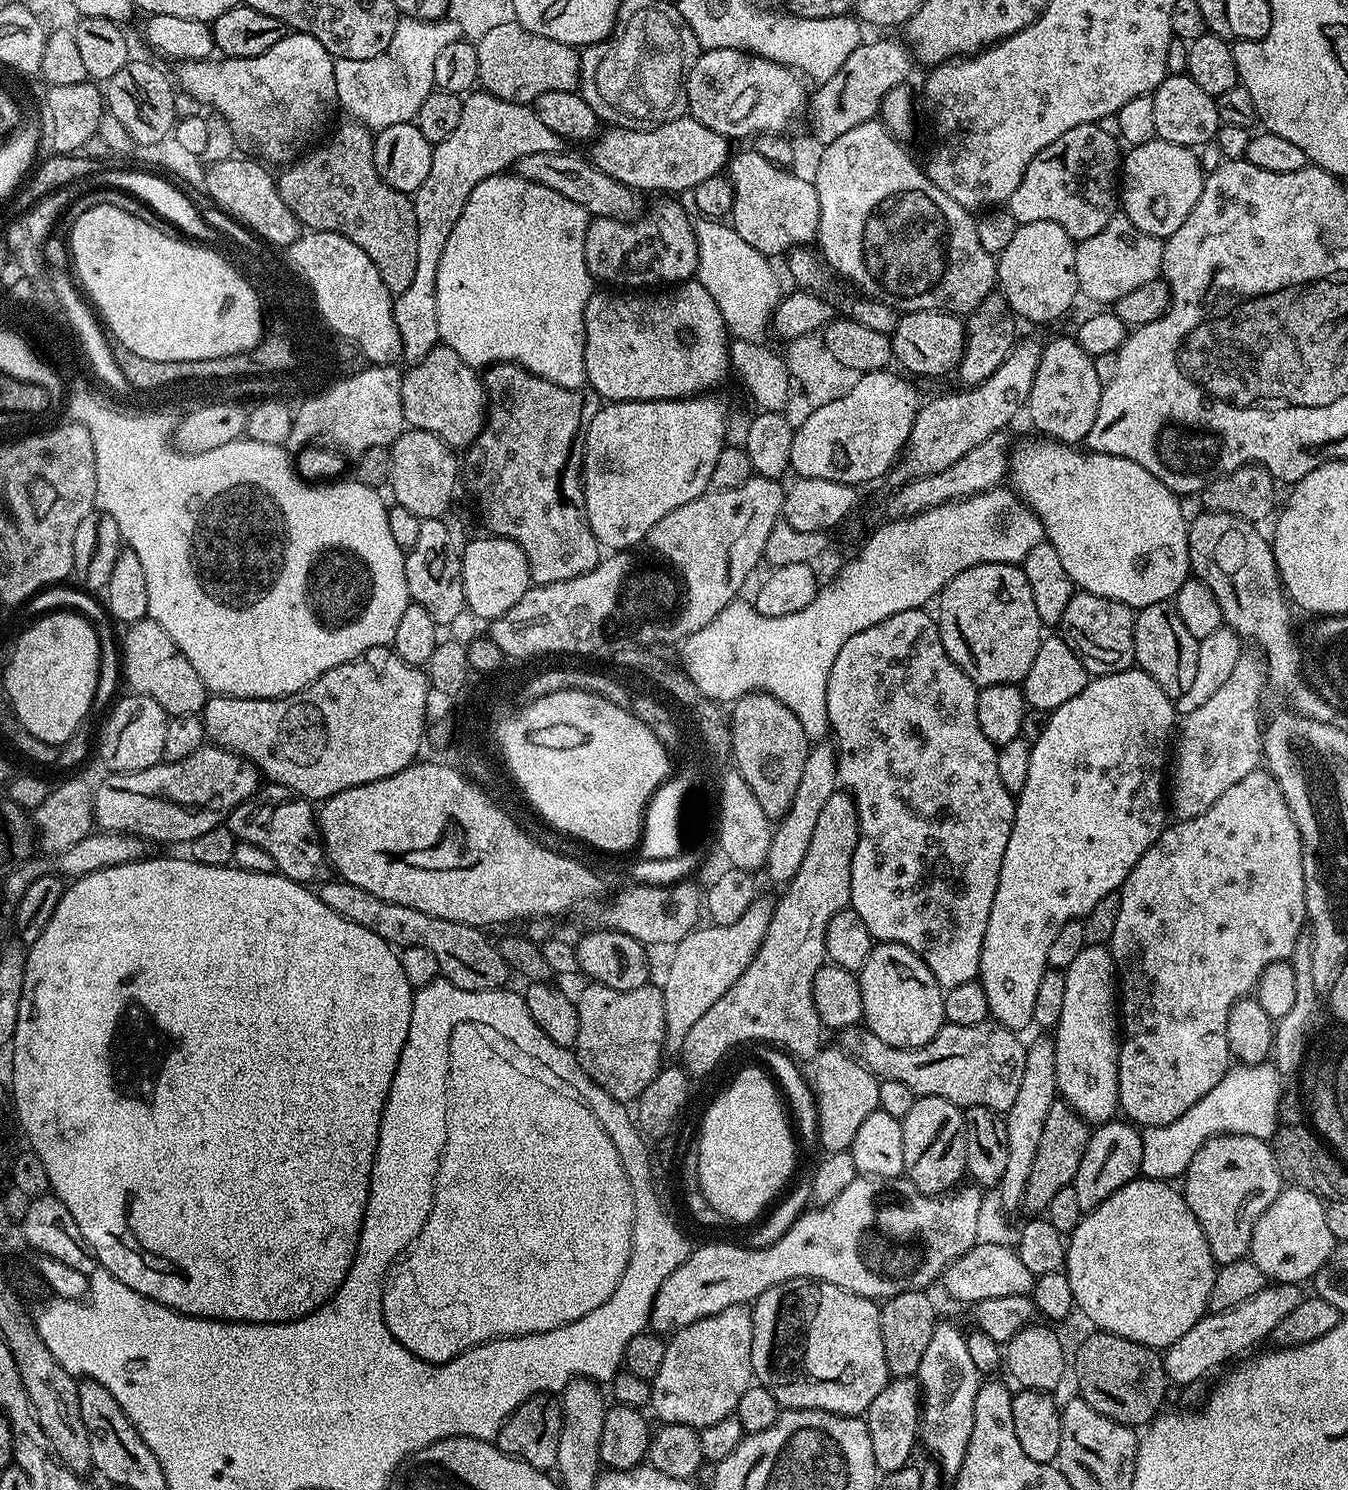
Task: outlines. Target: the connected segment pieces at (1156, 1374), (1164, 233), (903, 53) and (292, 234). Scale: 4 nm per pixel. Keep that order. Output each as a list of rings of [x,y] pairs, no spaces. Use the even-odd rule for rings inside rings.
[[[1099,1330],[1081,1342],[1074,1356],[1074,1376],[1082,1400],[1104,1417],[1131,1428],[1155,1419],[1168,1387],[1163,1357],[1155,1349]]]
[[[1159,138],[1142,146],[1131,146],[1122,156],[1122,175],[1118,180],[1118,200],[1127,216],[1142,234],[1167,238],[1190,218],[1190,210],[1202,198],[1206,168],[1200,165],[1197,153],[1186,146]]]
[[[872,40],[869,44],[868,41],[861,42],[854,54],[842,62],[842,70],[838,70],[834,78],[823,81],[817,92],[811,93],[812,136],[817,140],[817,145],[834,142],[834,138],[842,138],[846,130],[854,130],[854,126],[862,126],[862,122],[877,119],[886,94],[908,80],[907,76],[914,69],[914,57],[897,40]]]
[[[233,158],[217,164],[208,164],[205,174],[204,192],[215,207],[243,225],[265,245],[273,244],[280,250],[287,250],[302,235],[302,225],[296,216],[282,202],[282,194],[276,189],[277,177],[267,172],[265,165],[256,158]]]

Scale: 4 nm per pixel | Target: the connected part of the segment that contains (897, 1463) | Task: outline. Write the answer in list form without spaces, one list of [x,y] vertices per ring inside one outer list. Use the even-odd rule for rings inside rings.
[[[895,1377],[878,1392],[864,1413],[877,1469],[884,1474],[897,1471],[911,1461],[919,1437],[919,1381],[915,1377]]]

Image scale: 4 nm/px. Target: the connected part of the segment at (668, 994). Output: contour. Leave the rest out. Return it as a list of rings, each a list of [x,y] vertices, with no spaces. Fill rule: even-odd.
[[[757,898],[736,923],[730,923],[728,926],[698,926],[673,945],[664,984],[662,983],[660,988],[666,1014],[667,1034],[664,1047],[669,1055],[674,1056],[680,1052],[682,1042],[690,1032],[691,1026],[726,994],[726,990],[738,980],[742,971],[746,970],[746,966],[756,956],[762,938],[769,929],[773,907],[771,899],[768,901]]]

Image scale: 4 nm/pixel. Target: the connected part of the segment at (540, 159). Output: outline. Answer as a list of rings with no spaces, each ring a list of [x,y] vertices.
[[[561,150],[550,154],[526,154],[526,158],[518,158],[514,165],[515,175],[526,178],[530,182],[538,182],[542,186],[550,186],[550,190],[558,190],[562,198],[570,198],[570,202],[578,202],[588,211],[589,217],[614,218],[615,220],[631,220],[645,211],[641,193],[635,188],[627,188],[622,182],[610,178],[602,170],[598,170],[591,159],[575,156],[572,152]]]

